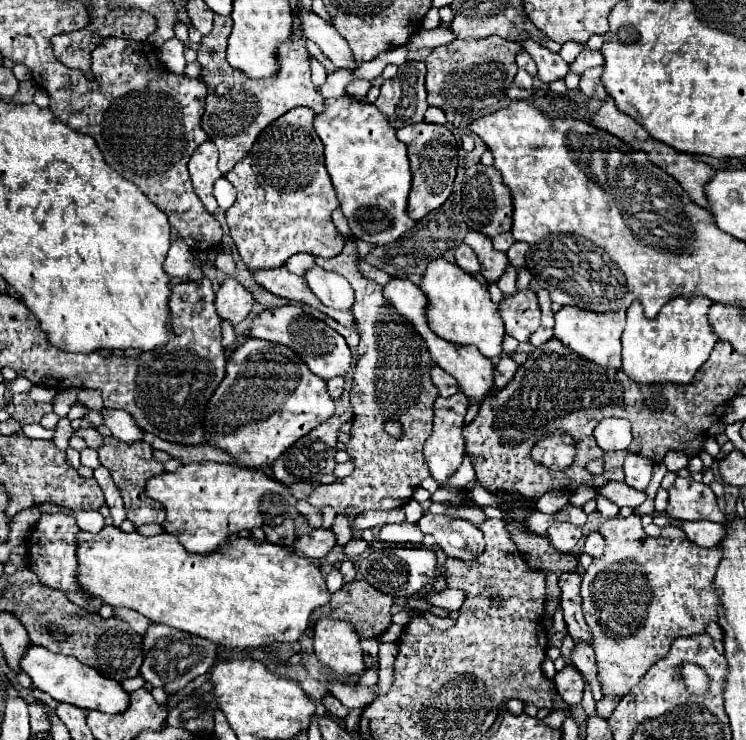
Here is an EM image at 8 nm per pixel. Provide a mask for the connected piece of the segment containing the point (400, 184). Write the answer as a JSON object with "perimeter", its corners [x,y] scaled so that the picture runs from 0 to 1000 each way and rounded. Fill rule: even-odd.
{"perimeter":[[[458,130],[434,138],[434,151],[424,157],[421,173],[434,195],[437,227],[472,316],[480,324],[499,330],[520,330],[555,308],[558,300],[547,292],[547,262],[552,246],[550,219],[544,211],[544,197],[531,186],[531,176],[520,168],[520,159],[515,159],[515,154],[509,154],[501,141],[485,141],[466,130]]]}

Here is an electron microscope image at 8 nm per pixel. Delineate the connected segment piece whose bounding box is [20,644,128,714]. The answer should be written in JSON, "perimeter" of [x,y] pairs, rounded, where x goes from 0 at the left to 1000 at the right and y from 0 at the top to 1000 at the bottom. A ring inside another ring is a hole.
{"perimeter":[[[40,870],[27,892],[27,903],[43,916],[43,924],[48,930],[67,938],[78,949],[91,949],[110,959],[137,959],[145,965],[158,965],[172,954],[172,935],[164,932],[161,922],[150,922],[147,916],[139,916],[134,908],[123,905],[121,900],[110,897],[97,886],[78,881],[72,884],[56,873]]]}

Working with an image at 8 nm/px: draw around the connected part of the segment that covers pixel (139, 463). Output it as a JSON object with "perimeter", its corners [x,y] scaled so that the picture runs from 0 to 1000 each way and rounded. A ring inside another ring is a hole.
{"perimeter":[[[145,589],[145,592],[139,592],[139,600],[131,605],[131,616],[134,616],[134,627],[147,635],[147,643],[164,668],[172,703],[182,714],[190,708],[220,708],[223,689],[217,686],[214,678],[196,670],[196,651],[204,643],[220,638],[220,627],[206,622],[206,605],[196,597],[188,597],[188,595],[172,600],[172,597],[161,597],[158,592]]]}

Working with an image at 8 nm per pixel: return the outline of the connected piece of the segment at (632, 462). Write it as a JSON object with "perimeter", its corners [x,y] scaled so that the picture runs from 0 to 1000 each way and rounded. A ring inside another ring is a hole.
{"perimeter":[[[842,614],[835,630],[838,653],[854,662],[863,664],[873,649],[875,630],[877,626],[867,619]]]}

